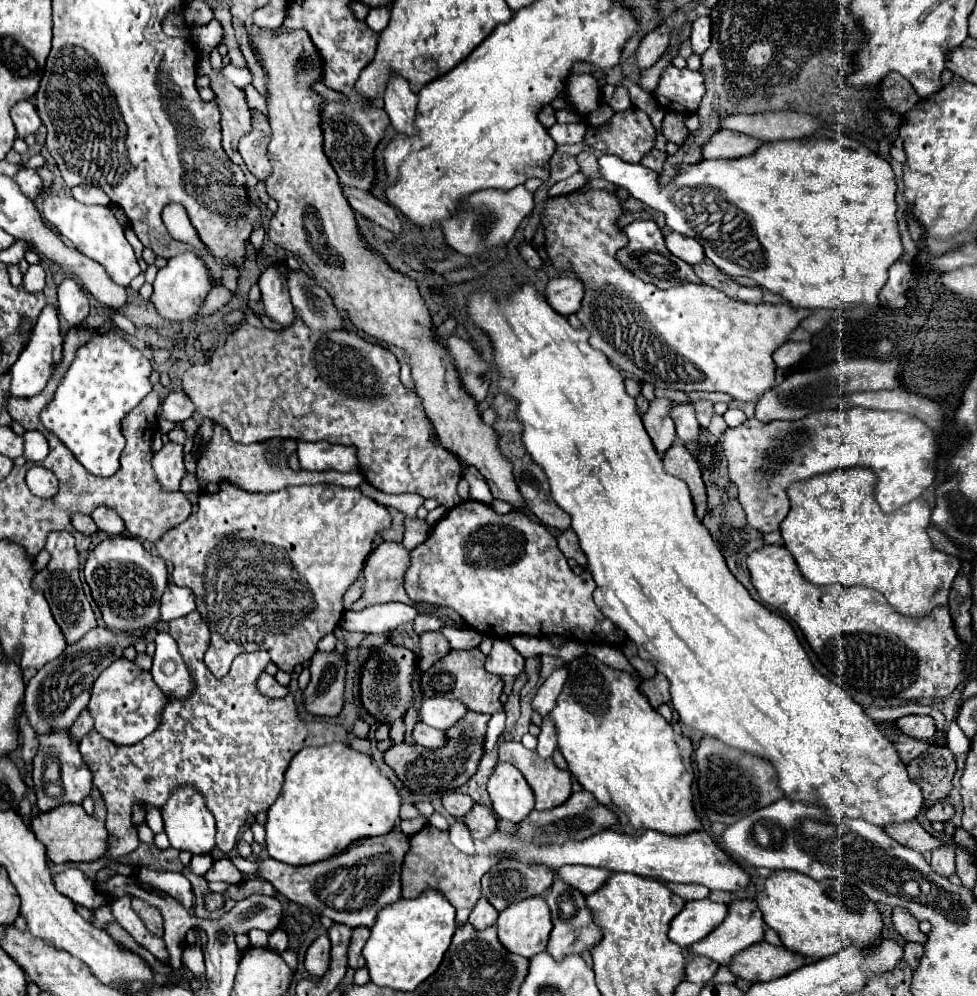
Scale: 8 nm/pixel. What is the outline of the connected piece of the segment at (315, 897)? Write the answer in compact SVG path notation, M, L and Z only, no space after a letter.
M393 828L385 836L373 836L359 842L353 842L345 852L339 856L309 864L309 866L289 866L267 858L259 862L257 876L265 878L275 886L279 894L287 900L307 906L313 914L327 916L333 922L347 924L351 928L375 924L377 912L393 904L401 898L401 862L409 850L409 838L399 830Z

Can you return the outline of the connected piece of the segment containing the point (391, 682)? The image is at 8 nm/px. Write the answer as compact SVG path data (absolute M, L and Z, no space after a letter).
M385 640L379 648L369 648L369 656L363 662L361 680L359 680L359 700L363 708L377 718L377 722L393 724L397 718L405 718L407 710L413 706L415 710L421 710L421 700L425 700L425 694L421 692L421 686L415 690L413 682L417 676L421 676L421 670L417 668L417 656L391 640Z

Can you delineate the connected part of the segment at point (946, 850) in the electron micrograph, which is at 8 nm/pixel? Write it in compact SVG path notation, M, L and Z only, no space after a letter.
M947 840L943 846L939 846L931 852L931 866L937 874L941 874L941 876L955 874L955 850L957 848L959 848L959 844L955 840Z

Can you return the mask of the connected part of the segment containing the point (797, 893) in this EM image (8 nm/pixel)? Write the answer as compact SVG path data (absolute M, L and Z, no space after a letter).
M779 870L765 880L757 904L763 912L765 924L779 934L783 946L805 958L821 960L837 954L845 946L865 950L881 940L883 918L877 906L869 902L859 888L841 880L813 880L799 872Z

